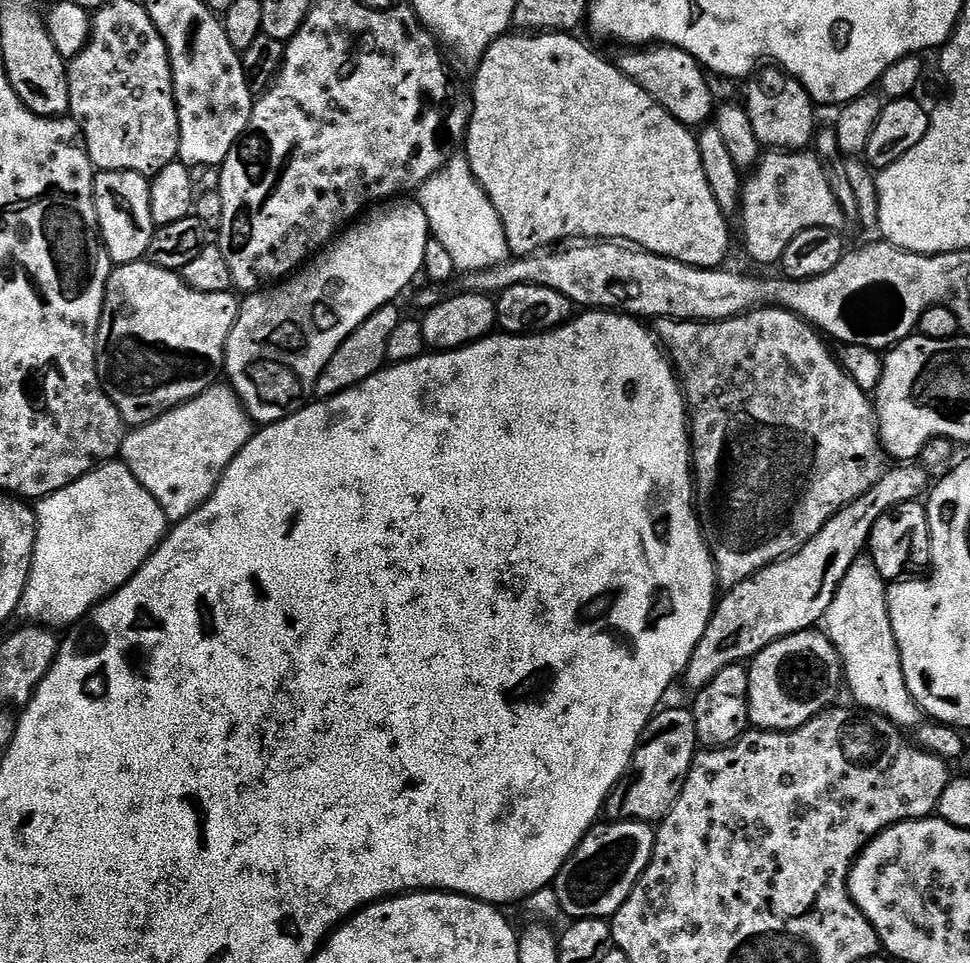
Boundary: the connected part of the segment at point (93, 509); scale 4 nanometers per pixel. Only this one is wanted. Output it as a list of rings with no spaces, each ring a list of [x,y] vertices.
[[[105,462],[91,468],[82,478],[70,482],[70,486],[45,496],[34,511],[36,545],[18,612],[28,619],[25,621],[49,630],[61,630],[75,620],[83,621],[97,604],[119,590],[151,558],[170,528],[158,502],[154,502],[122,462]]]

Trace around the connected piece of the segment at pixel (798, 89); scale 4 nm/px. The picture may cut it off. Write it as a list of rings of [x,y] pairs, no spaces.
[[[776,66],[765,68],[768,69],[765,72],[757,71],[742,88],[742,107],[748,115],[750,126],[754,126],[754,134],[768,150],[800,152],[807,149],[813,143],[818,128],[818,123],[812,117],[813,101],[808,99],[803,86],[787,72]]]

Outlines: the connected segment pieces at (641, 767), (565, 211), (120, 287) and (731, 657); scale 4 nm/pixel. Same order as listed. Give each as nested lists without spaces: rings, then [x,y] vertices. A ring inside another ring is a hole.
[[[687,707],[667,708],[653,716],[646,729],[647,739],[638,745],[632,756],[632,765],[608,795],[606,816],[609,821],[659,822],[671,810],[683,790],[686,774],[698,751],[696,727]]]
[[[545,32],[543,34],[516,34],[520,36],[512,36],[513,34],[505,34],[500,39],[495,40],[488,49],[484,51],[483,56],[480,57],[478,63],[475,65],[476,77],[472,80],[472,117],[468,120],[468,150],[466,150],[466,157],[468,166],[472,171],[472,176],[480,185],[480,189],[488,196],[492,203],[494,210],[502,226],[504,227],[504,234],[506,242],[508,243],[508,251],[513,257],[517,256],[531,256],[541,250],[547,249],[549,246],[556,246],[559,240],[568,240],[564,242],[627,242],[629,245],[635,246],[646,252],[653,252],[659,256],[665,256],[671,260],[677,260],[683,264],[688,264],[692,268],[715,268],[719,269],[720,264],[724,260],[724,255],[728,252],[728,228],[724,225],[726,219],[725,213],[722,212],[715,201],[714,194],[707,184],[706,174],[703,173],[702,162],[700,161],[700,154],[697,148],[697,137],[693,135],[687,124],[680,124],[667,110],[660,107],[655,100],[651,100],[648,95],[638,87],[633,80],[628,80],[622,75],[615,63],[603,60],[596,52],[591,52],[586,45],[580,40],[575,40],[575,35],[567,32]]]
[[[136,260],[133,264],[113,267],[104,287],[104,309],[100,315],[100,325],[96,331],[96,373],[100,379],[100,387],[104,389],[104,393],[108,395],[110,402],[118,410],[125,425],[139,426],[154,422],[162,414],[174,410],[179,404],[185,404],[217,383],[216,371],[218,373],[221,371],[224,362],[224,347],[228,345],[228,335],[232,333],[236,316],[240,312],[240,304],[235,298],[237,299],[231,291],[195,292],[180,279],[175,271],[160,269],[144,260]]]
[[[904,462],[892,467],[870,486],[870,490],[866,490],[866,494],[838,510],[838,514],[834,514],[834,518],[830,518],[826,526],[822,526],[822,530],[797,552],[767,564],[719,597],[706,626],[706,634],[702,634],[686,669],[686,681],[692,690],[705,688],[714,674],[726,670],[726,666],[751,661],[774,641],[815,629],[823,621],[845,574],[856,560],[861,559],[863,552],[860,551],[868,548],[874,522],[899,504],[919,501],[929,491],[929,473],[919,463]]]

